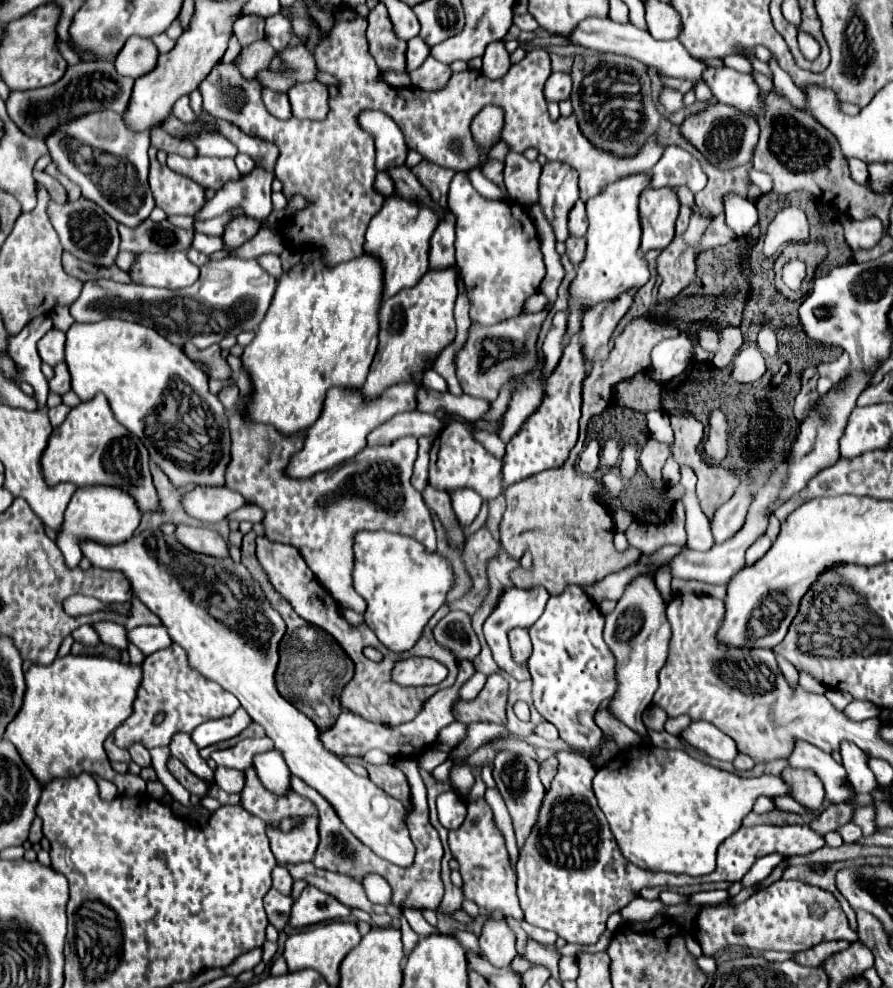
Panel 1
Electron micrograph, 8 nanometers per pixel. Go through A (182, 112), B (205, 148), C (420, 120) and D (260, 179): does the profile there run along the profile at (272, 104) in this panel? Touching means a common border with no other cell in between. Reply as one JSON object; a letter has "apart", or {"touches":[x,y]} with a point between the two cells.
{"A":"apart","B":"apart","C":{"touches":[268,111]},"D":"apart"}

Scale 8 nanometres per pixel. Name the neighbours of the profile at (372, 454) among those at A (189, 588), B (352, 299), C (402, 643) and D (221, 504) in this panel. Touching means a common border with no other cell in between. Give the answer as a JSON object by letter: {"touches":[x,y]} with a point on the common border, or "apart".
{"A":"apart","B":{"touches":[276,429]},"C":{"touches":[353,555]},"D":{"touches":[237,491]}}

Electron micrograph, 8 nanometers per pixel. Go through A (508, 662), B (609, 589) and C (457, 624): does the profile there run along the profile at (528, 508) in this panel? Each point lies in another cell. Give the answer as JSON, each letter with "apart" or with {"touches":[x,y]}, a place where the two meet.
{"A":{"touches":[533,586]},"B":{"touches":[605,576]},"C":"apart"}

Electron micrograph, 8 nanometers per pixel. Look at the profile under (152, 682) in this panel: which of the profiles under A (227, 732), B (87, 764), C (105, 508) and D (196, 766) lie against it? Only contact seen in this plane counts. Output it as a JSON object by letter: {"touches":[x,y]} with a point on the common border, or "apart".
{"A":{"touches":[215,719]},"B":{"touches":[134,701]},"C":"apart","D":{"touches":[175,734]}}

